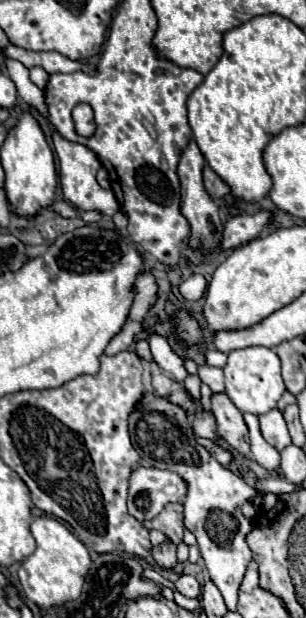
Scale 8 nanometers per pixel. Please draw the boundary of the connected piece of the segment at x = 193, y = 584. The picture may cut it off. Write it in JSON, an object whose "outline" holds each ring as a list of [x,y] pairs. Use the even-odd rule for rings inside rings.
{"outline":[[[187,574],[179,576],[179,580],[175,582],[175,588],[187,598],[199,598],[201,594],[201,584],[193,576],[187,576]]]}

